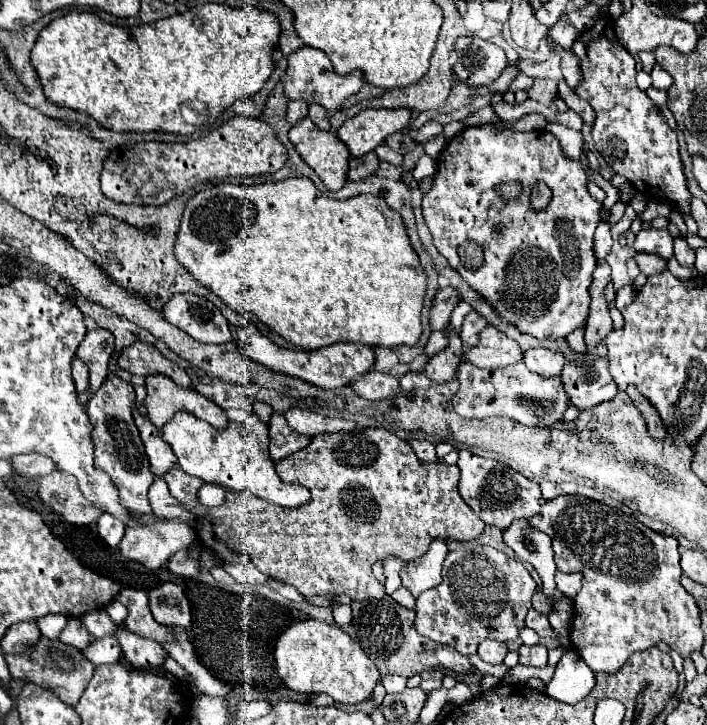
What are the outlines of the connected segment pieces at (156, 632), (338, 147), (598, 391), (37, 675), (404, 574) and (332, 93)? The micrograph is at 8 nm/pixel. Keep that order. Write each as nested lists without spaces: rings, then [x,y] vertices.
[[[124,588],[118,592],[116,600],[120,600],[128,608],[128,618],[122,622],[130,632],[140,636],[154,638],[158,644],[168,644],[174,640],[174,632],[162,624],[158,624],[148,608],[148,596],[138,588]]]
[[[304,118],[290,128],[288,138],[328,190],[334,192],[344,186],[350,154],[332,132],[322,132],[310,118]]]
[[[596,358],[590,366],[580,366],[574,362],[566,364],[560,380],[564,380],[564,390],[568,392],[570,404],[578,410],[612,400],[618,392],[618,386],[608,372],[608,360],[600,358]]]
[[[40,636],[40,644],[32,646],[30,654],[24,654],[24,656],[6,654],[4,658],[6,658],[10,674],[14,678],[18,678],[18,680],[32,680],[38,686],[42,686],[46,690],[52,690],[68,706],[78,704],[78,698],[82,696],[84,688],[92,680],[92,672],[94,672],[94,664],[78,648],[72,648],[68,644],[60,644],[58,638],[50,640],[46,636]]]
[[[434,540],[428,548],[428,552],[414,562],[408,562],[408,566],[400,572],[402,578],[402,586],[408,588],[412,592],[412,596],[416,598],[420,592],[434,588],[440,584],[440,570],[442,570],[442,562],[446,558],[446,542],[444,540]]]
[[[302,46],[300,50],[296,50],[288,56],[288,68],[282,78],[282,84],[284,84],[284,96],[288,100],[306,100],[308,104],[310,102],[320,104],[326,110],[338,110],[340,104],[348,96],[352,96],[360,90],[364,80],[362,80],[362,72],[352,72],[352,74],[344,74],[344,76],[336,74],[332,70],[332,62],[328,60],[328,56],[324,52],[310,48],[310,46]]]

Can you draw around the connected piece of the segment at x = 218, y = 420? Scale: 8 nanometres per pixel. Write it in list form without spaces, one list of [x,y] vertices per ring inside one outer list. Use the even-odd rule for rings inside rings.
[[[152,374],[146,378],[146,408],[148,408],[148,420],[156,426],[162,428],[172,420],[176,412],[190,412],[200,420],[206,420],[214,428],[224,430],[228,426],[228,418],[224,410],[208,400],[206,396],[198,394],[192,388],[182,388],[174,384],[168,376],[164,374]]]

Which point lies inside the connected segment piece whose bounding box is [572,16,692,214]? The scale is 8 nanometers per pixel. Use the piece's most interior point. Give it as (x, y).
(632, 136)

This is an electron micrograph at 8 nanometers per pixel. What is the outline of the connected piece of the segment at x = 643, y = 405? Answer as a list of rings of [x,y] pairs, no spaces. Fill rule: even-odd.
[[[628,386],[626,392],[628,392],[630,400],[636,404],[636,408],[640,410],[640,414],[644,416],[648,434],[650,434],[652,438],[662,438],[662,440],[668,438],[668,432],[666,432],[666,428],[664,428],[664,424],[662,424],[658,412],[656,412],[656,408],[654,408],[644,396],[640,396],[640,392],[636,390],[636,386]]]

